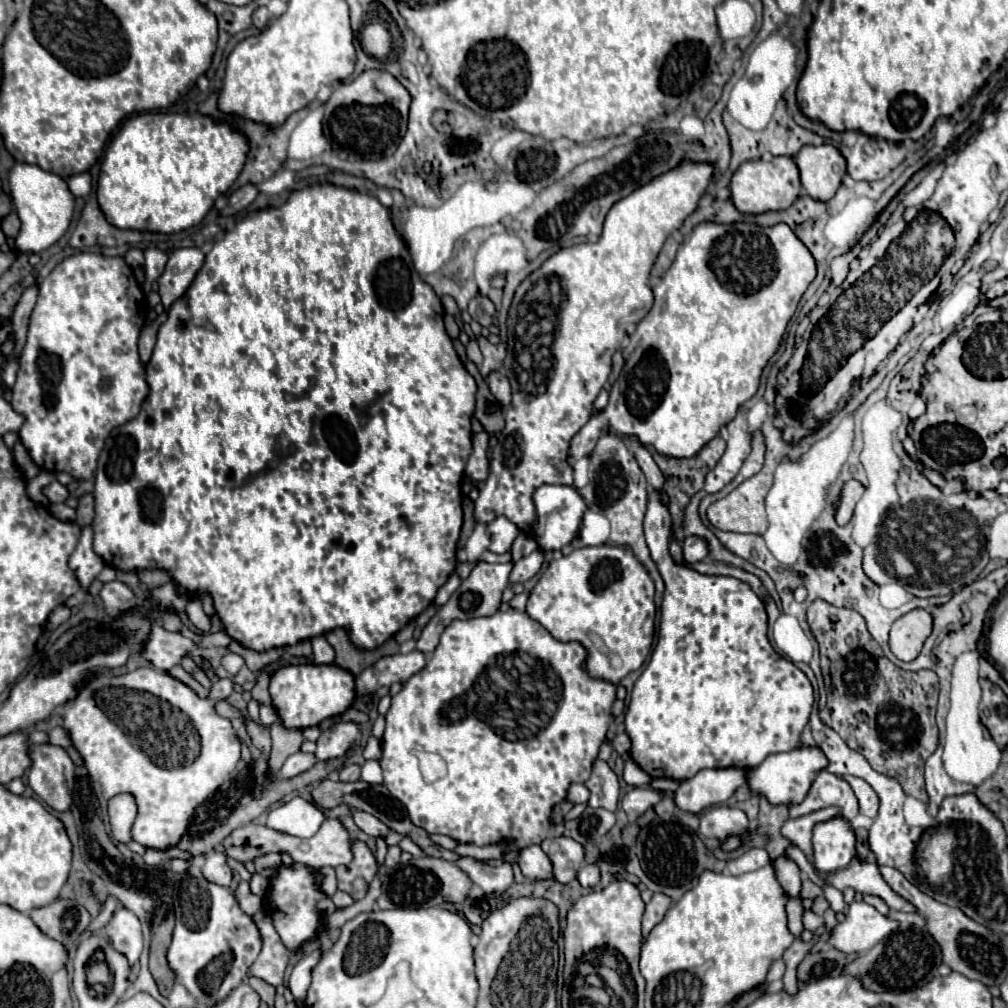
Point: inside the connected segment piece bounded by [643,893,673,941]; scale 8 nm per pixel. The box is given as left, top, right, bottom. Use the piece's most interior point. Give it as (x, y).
(656, 908)

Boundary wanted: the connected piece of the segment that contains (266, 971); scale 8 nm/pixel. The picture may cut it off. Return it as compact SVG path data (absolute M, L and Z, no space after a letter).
M257 911L253 915L253 921L263 937L263 949L257 961L249 967L247 977L259 977L269 985L279 985L283 981L283 973L289 963L289 949L283 945L265 911Z

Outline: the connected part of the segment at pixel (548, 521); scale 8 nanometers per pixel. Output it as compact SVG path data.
M541 485L533 493L533 503L535 503L535 523L531 531L543 551L563 549L573 541L573 537L579 535L579 527L583 521L583 513L587 511L587 505L577 489L569 485Z

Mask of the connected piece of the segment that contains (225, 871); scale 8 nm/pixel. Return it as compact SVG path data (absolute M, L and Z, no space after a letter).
M217 851L207 853L207 855L205 855L203 875L205 875L205 879L211 881L211 883L229 887L231 881L233 881L233 871L231 871L231 867L227 865L225 853L217 853Z

